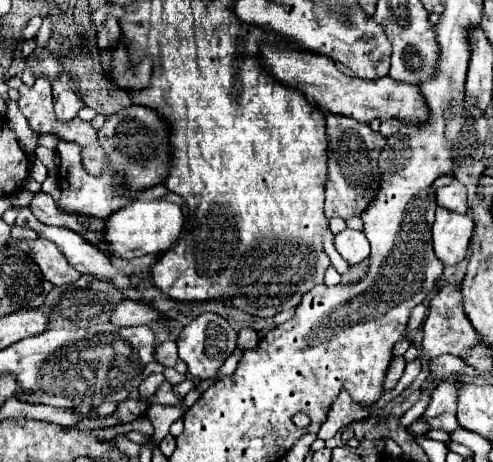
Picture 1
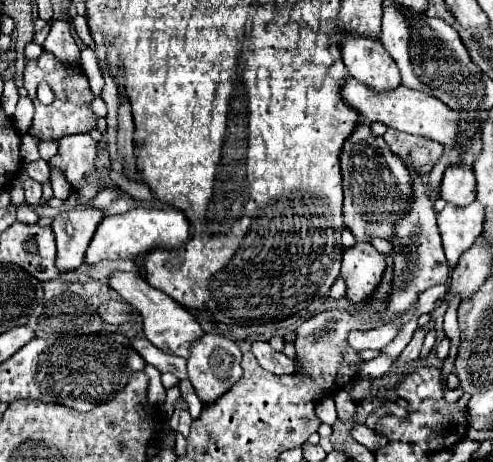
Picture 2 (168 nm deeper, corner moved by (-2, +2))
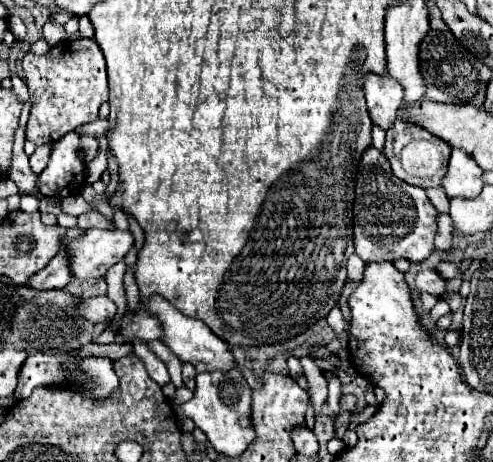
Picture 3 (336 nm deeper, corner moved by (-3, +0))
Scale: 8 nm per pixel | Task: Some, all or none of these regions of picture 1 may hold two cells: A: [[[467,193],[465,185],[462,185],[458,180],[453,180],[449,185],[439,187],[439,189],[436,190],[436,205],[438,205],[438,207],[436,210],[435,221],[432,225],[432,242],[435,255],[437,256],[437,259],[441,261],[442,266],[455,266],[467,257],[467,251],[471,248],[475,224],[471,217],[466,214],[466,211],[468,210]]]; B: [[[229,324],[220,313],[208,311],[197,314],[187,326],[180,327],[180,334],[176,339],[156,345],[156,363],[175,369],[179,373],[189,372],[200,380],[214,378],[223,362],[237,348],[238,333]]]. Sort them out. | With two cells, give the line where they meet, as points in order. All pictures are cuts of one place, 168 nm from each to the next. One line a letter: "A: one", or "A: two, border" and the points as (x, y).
A: two, border (438, 207), (444, 207), (454, 212), (465, 214)
B: two, border (176, 339), (177, 354), (186, 365), (188, 371)

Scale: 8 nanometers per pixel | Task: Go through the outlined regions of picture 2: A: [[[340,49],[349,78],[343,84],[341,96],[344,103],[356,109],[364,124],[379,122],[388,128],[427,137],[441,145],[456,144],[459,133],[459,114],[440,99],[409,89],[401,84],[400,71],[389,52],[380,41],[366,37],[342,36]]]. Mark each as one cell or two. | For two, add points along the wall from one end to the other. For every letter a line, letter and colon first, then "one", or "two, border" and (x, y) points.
A: two, border (349, 76), (356, 78), (375, 92), (392, 90), (401, 84)

